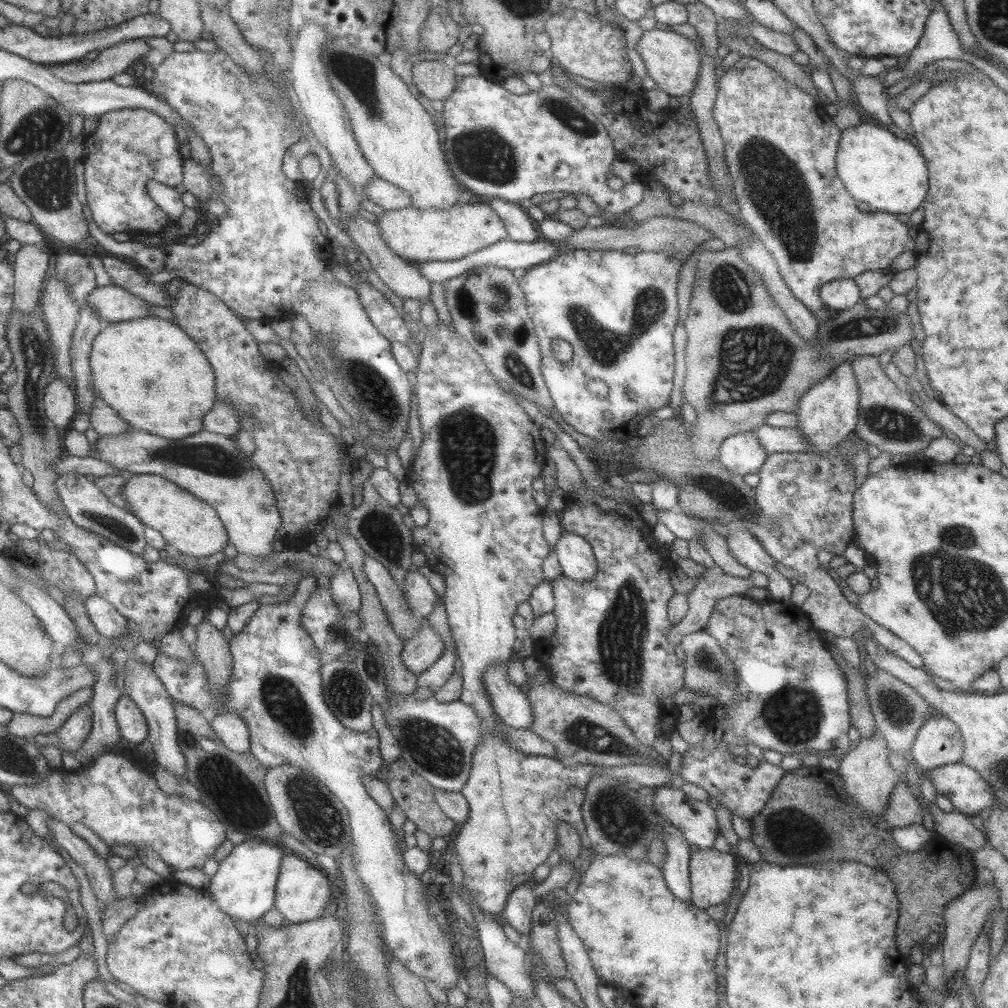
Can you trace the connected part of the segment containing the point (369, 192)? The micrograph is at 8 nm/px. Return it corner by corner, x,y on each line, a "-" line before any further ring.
374,177
370,179
363,186
363,190
368,200
386,209
386,211
412,207
412,201
410,201
410,195
408,193
404,193
401,188
381,178

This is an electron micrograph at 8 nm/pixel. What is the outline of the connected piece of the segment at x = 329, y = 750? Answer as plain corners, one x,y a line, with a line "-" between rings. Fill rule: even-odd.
291,595
278,603
261,604
242,631
229,640
233,669
232,680
224,690
224,712
234,713
246,721
250,732
250,752
259,763
268,768
282,765
300,767
317,778
343,802
349,817
352,844
355,848
353,859
357,862
362,882
374,897
380,917
382,940
387,946
389,957
400,960
424,982
428,978
432,979
447,992
456,985
458,976
458,960
454,952
456,946
452,943
452,939
444,935
435,917
428,914
421,880
404,864
403,852
398,851
396,847
398,838
403,840
403,830
394,833
389,821
389,812
379,806
362,784
362,775
376,775
383,764
378,732
374,728
368,732
356,732
344,727
326,705
320,676
321,666
324,663
323,656
304,628
301,619
306,602
308,602
306,596

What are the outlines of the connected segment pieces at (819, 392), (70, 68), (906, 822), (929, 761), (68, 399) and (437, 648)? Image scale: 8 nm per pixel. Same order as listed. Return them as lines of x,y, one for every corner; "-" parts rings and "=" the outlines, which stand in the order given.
851,361
833,367
832,372
818,384
813,384
803,395
796,414
799,425
796,426
811,442
811,450
806,453
826,455
834,452
835,446
854,432
860,412
860,393
854,367
=
135,38
100,50
94,60
55,63
48,65
48,68
67,83
108,80
116,74
125,72
134,61
144,59
149,51
150,46
145,38
=
896,783
887,800
883,818
893,828
922,824
924,814
913,790
907,783
=
933,712
917,732
911,748
912,759
923,773
939,766
960,763
964,757
964,738
958,726
=
57,376
46,386
42,400
48,418
59,429
69,428
69,424
77,413
75,389
=
424,617
419,632
405,641
401,659
410,672
418,676
434,663
441,661
444,647
442,639
434,632
427,617

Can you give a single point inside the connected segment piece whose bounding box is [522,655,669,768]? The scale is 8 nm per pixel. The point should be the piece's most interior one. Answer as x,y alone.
584,732

